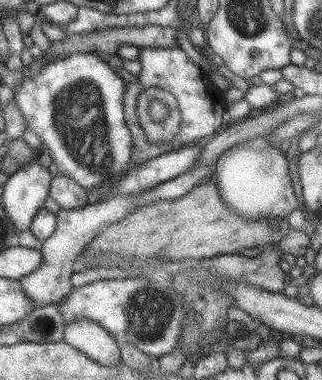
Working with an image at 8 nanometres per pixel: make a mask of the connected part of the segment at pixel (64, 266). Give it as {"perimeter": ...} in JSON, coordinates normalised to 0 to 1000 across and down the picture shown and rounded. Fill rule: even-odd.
{"perimeter":[[[668,429],[634,432],[640,439],[612,439],[590,455],[565,455],[531,476],[509,476],[484,487],[475,497],[447,508],[422,508],[401,518],[332,521],[323,529],[283,532],[270,545],[205,553],[189,547],[177,561],[180,600],[174,611],[149,632],[134,634],[130,668],[137,668],[137,697],[118,705],[118,713],[93,718],[71,729],[68,755],[84,776],[109,792],[115,811],[143,808],[161,800],[186,800],[199,787],[211,784],[227,766],[224,718],[236,713],[236,697],[248,671],[261,668],[267,650],[286,639],[286,629],[320,608],[323,597],[339,597],[348,587],[388,576],[398,561],[416,558],[422,550],[481,532],[531,529],[556,524],[587,508],[612,484],[634,482],[649,458],[668,439]]]}

